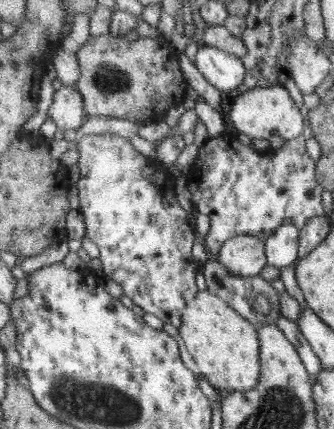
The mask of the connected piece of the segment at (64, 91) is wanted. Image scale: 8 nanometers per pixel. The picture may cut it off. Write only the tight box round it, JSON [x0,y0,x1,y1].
[48,85,87,133]

